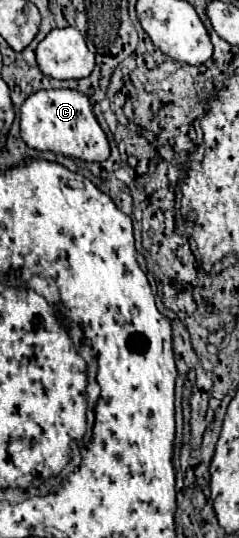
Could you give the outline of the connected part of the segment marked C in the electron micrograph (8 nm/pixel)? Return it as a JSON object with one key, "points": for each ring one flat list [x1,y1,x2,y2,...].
{"points":[[39,90,21,106,21,138,29,148,55,152,87,162,109,158,109,142,95,120,89,98,77,90]]}

